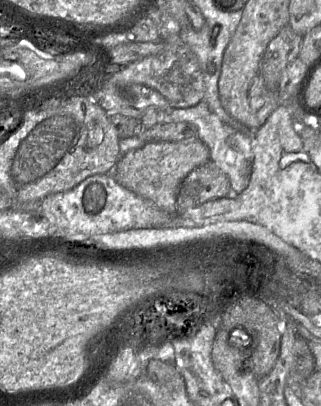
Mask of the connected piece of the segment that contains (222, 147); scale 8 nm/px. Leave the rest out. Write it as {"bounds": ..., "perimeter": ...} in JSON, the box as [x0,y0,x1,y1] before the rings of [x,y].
{"bounds":[170,99,252,197],"perimeter":[[[203,99],[192,107],[174,107],[170,110],[174,122],[188,123],[195,127],[199,139],[208,147],[210,160],[213,161],[228,177],[230,192],[227,197],[236,197],[242,193],[249,183],[252,168],[251,138],[224,123],[207,106]]]}

